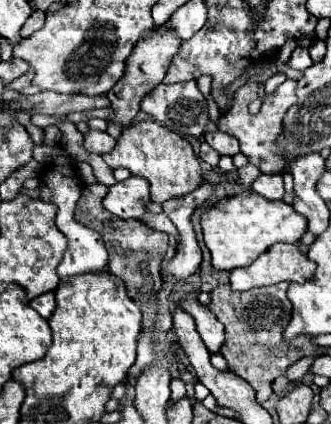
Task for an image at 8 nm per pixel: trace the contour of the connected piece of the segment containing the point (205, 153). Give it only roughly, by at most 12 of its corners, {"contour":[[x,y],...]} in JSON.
{"contour":[[204,142],[200,158],[212,168],[218,166],[220,154]]}

